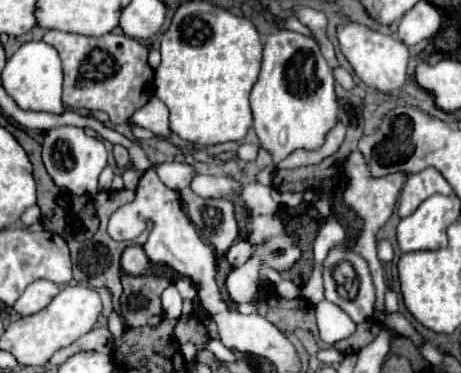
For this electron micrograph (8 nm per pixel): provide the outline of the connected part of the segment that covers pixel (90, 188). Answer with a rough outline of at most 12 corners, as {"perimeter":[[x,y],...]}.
{"perimeter":[[79,127],[45,133],[43,163],[59,187],[97,195],[103,141]]}

